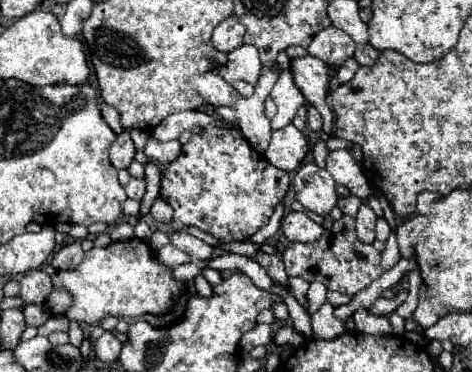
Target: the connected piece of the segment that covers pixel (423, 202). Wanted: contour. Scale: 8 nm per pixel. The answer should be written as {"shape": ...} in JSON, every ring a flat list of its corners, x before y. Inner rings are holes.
{"shape":[[422,191,418,195,418,213,430,215,430,203,436,201,436,199,442,199,442,197,438,193,432,193,432,191]]}

